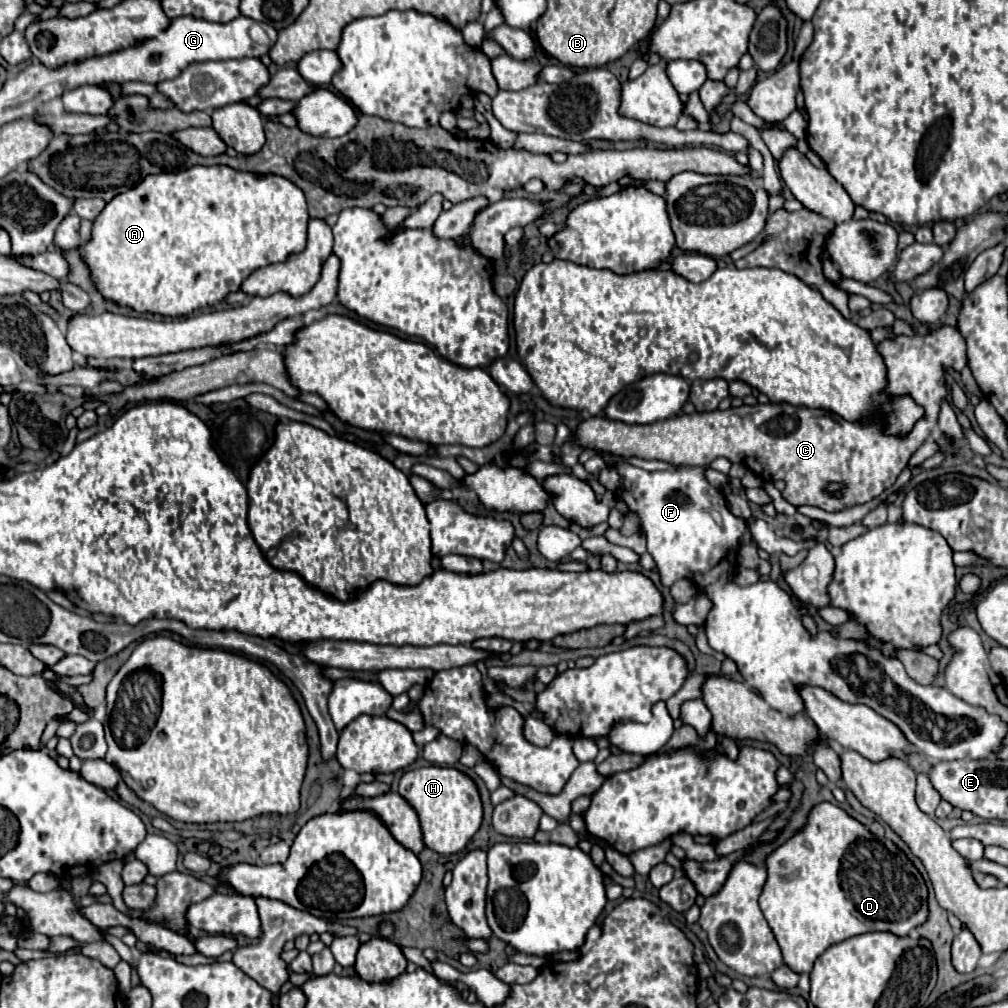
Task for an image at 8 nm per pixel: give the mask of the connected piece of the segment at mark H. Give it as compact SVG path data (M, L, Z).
M434 765L412 769L400 779L398 793L416 811L424 845L440 855L460 853L482 823L482 801L478 789L474 781L458 769Z

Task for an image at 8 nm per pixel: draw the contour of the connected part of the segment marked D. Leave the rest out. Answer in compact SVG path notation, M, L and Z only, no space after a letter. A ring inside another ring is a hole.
M820 803L820 805L816 805L816 807L812 809L810 817L808 817L806 827L804 827L796 837L792 837L788 843L784 843L782 847L778 847L772 855L768 855L768 859L766 859L766 869L768 869L768 881L766 881L764 891L762 891L762 895L760 895L760 909L762 909L762 913L764 913L770 929L772 929L772 933L774 933L778 945L780 945L784 963L786 963L792 971L796 971L798 975L800 975L800 973L810 973L814 961L816 961L830 945L836 945L836 943L840 943L840 941L844 941L844 939L850 939L850 937L854 937L854 935L868 933L868 931L890 931L890 933L894 933L894 935L908 935L910 929L922 925L922 923L926 921L926 917L928 917L928 891L926 891L926 883L924 883L922 875L918 873L918 869L910 863L910 859L908 859L902 851L896 853L896 855L890 855L890 853L884 849L884 845L882 845L862 823L858 823L856 819L852 819L850 815L846 815L840 807L836 807L836 805L832 805L832 803Z

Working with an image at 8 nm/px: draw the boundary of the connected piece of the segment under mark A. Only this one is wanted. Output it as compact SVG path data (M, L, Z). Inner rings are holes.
M190 167L184 171L176 173L160 173L160 175L148 175L142 183L136 187L128 189L126 193L116 195L106 209L98 215L98 219L92 225L92 239L84 245L84 261L88 263L92 271L92 279L98 287L98 291L106 297L112 299L120 305L134 307L136 311L150 311L150 313L160 313L164 317L180 317L180 315L190 315L196 309L204 309L214 305L216 301L224 301L224 297L232 291L238 291L242 281L256 269L272 265L272 263L284 263L290 255L296 255L304 251L306 247L306 227L308 227L308 209L306 209L306 199L304 193L288 179L278 177L278 175L256 175L256 173L244 173L236 171L232 167Z

